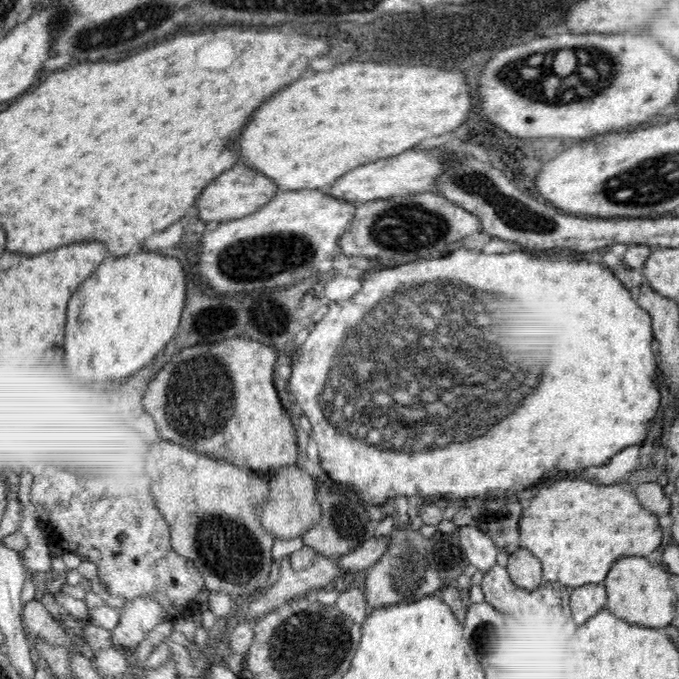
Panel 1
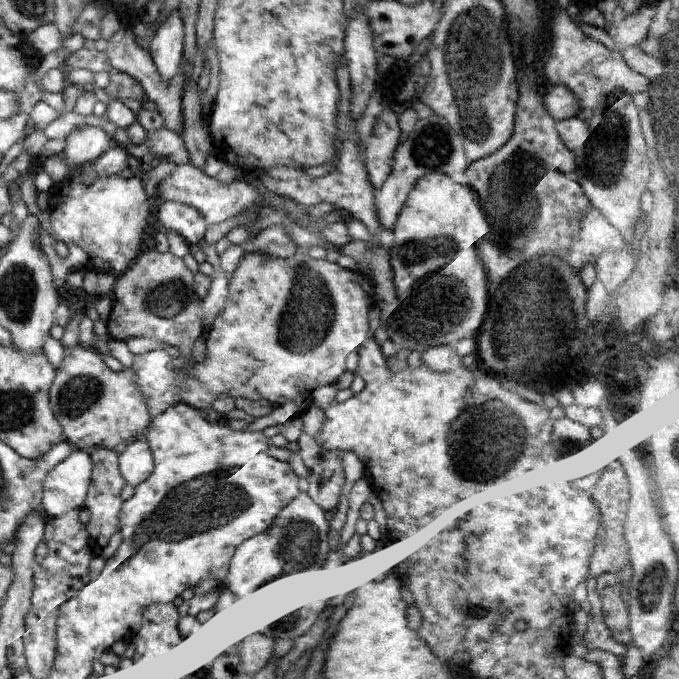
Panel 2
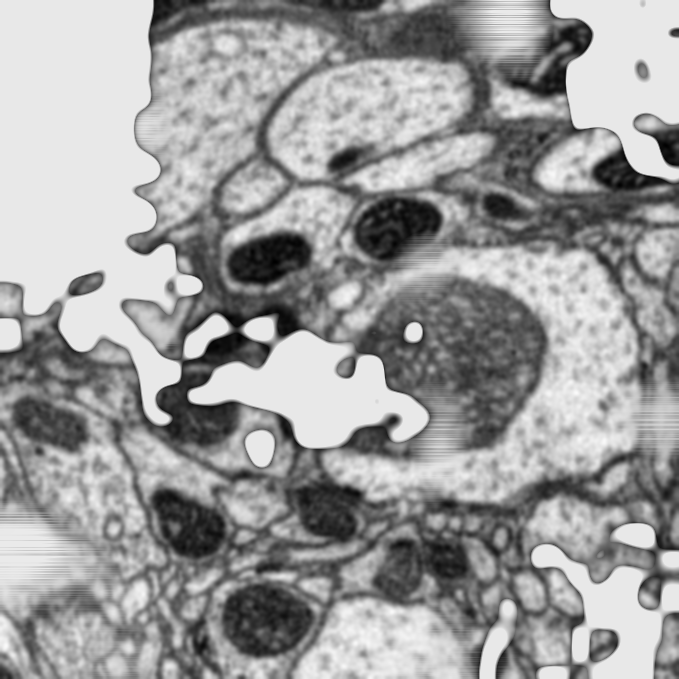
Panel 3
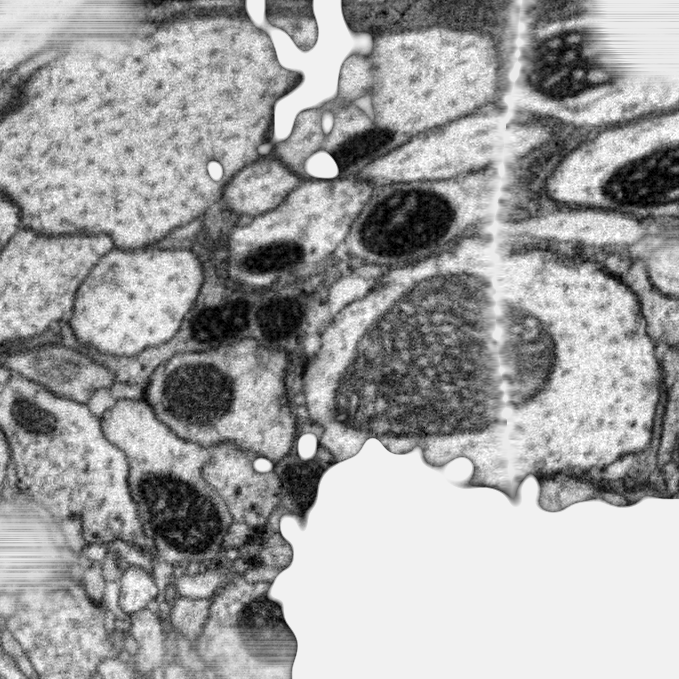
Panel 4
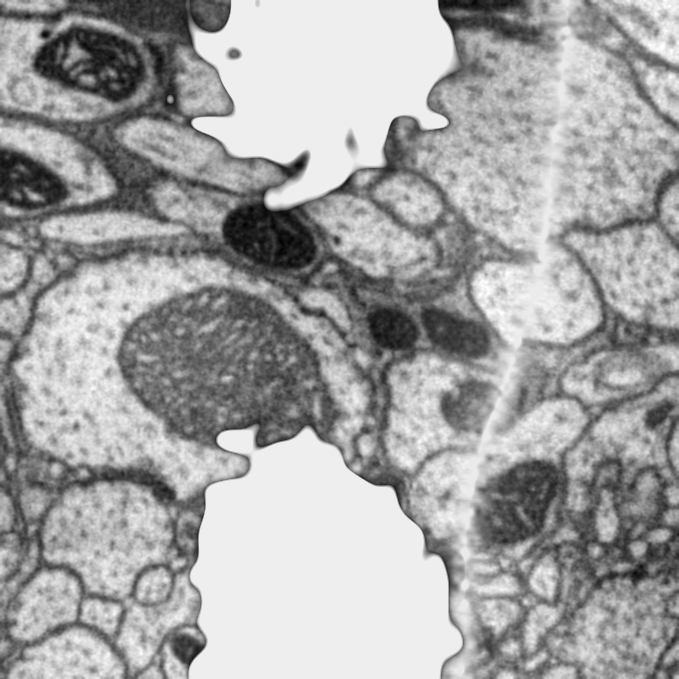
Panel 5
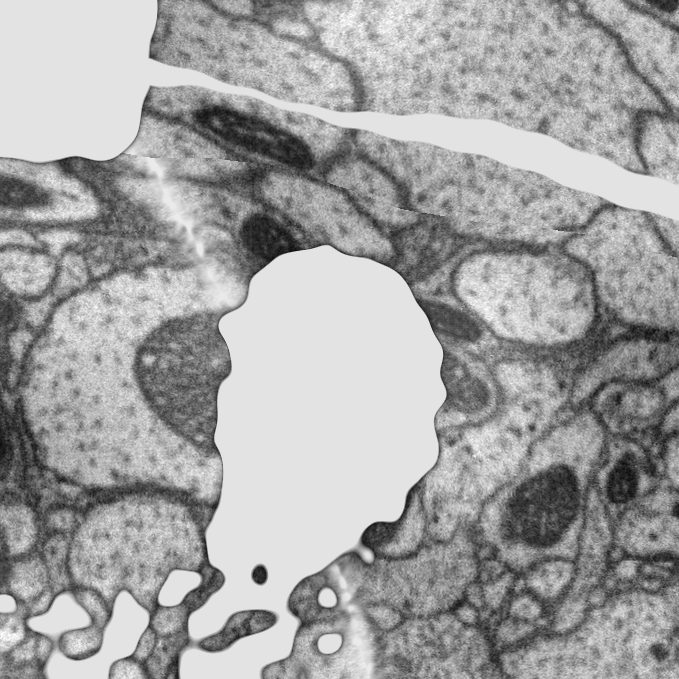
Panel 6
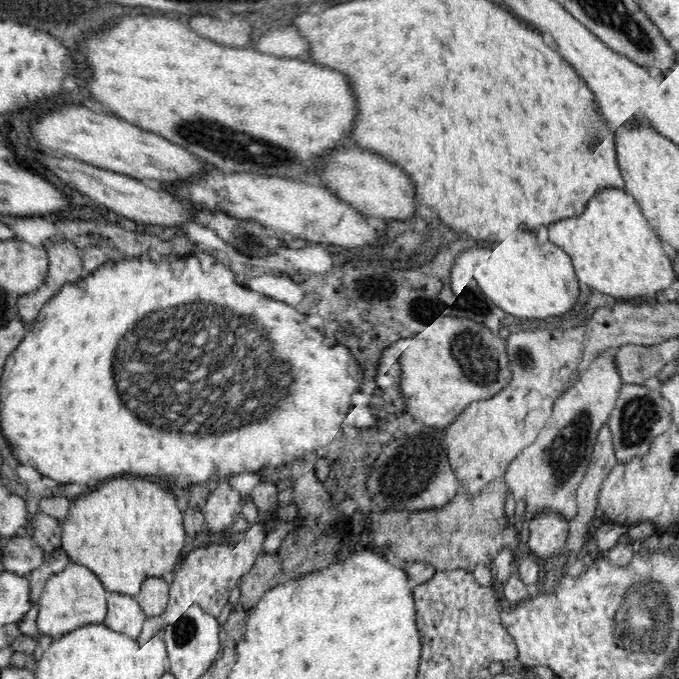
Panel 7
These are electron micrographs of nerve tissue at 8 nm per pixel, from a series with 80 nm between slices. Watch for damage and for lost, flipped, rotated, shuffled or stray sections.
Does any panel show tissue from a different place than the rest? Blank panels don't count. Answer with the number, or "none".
2

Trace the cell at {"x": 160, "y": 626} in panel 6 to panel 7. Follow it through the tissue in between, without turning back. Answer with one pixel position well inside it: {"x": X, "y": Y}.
{"x": 154, "y": 597}

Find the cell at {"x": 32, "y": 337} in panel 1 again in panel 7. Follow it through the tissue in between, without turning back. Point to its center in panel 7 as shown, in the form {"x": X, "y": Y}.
{"x": 613, "y": 251}

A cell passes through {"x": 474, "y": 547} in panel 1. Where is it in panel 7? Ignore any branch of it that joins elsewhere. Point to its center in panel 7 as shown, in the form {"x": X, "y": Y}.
{"x": 224, "y": 507}

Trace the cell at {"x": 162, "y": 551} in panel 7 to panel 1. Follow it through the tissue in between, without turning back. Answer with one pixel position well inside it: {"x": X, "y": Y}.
{"x": 580, "y": 530}

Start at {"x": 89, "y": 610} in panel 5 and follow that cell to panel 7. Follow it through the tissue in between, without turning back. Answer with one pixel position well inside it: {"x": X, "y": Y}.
{"x": 126, "y": 615}

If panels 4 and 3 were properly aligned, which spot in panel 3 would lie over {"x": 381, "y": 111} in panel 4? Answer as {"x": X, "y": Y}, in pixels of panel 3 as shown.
{"x": 375, "y": 124}

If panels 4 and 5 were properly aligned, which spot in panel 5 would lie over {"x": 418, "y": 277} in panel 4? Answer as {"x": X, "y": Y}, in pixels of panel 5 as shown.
{"x": 259, "y": 292}

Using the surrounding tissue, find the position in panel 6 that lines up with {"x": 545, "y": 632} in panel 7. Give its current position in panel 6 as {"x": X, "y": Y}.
{"x": 569, "y": 661}

